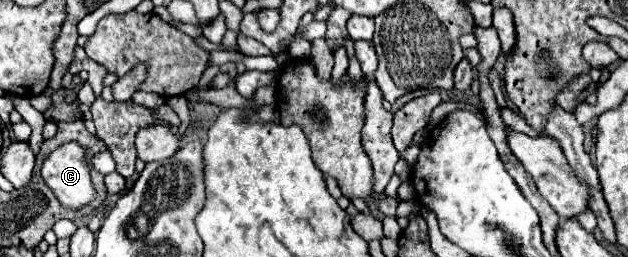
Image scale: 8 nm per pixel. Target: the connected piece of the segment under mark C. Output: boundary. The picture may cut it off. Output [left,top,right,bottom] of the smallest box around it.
[41,142,95,210]

